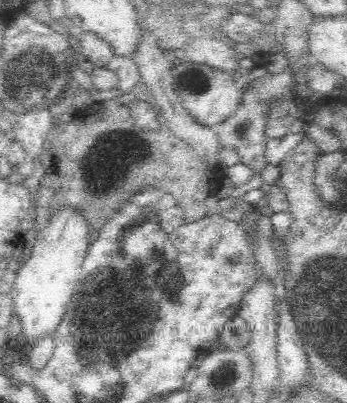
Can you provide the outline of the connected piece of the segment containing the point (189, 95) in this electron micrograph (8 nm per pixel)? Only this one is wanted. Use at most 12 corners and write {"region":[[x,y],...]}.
{"region":[[173,64],[182,105],[200,126],[222,124],[240,104],[233,73]]}

